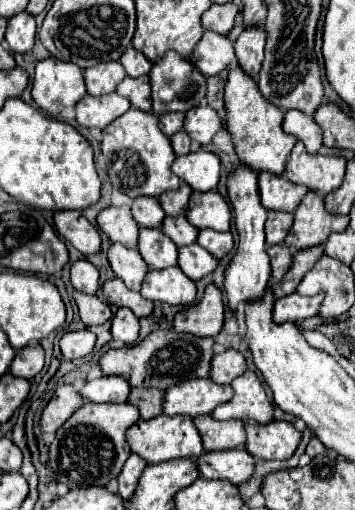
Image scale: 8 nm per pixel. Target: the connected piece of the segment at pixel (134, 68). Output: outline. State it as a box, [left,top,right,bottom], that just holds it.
[121,48,153,78]

